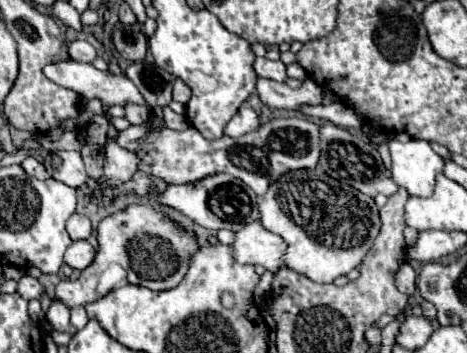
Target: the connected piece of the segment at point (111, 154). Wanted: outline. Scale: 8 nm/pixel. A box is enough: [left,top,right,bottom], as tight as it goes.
[104,126,140,186]

